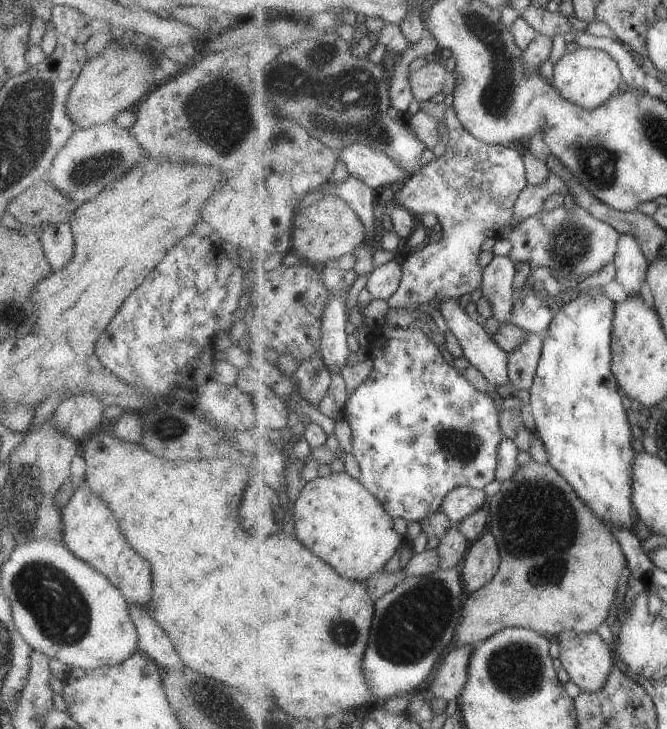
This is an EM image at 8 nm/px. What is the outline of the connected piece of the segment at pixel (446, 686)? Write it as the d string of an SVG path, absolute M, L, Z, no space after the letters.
M462 646L450 651L436 671L428 696L438 696L449 702L459 700L468 681L468 666L476 648L477 646Z

